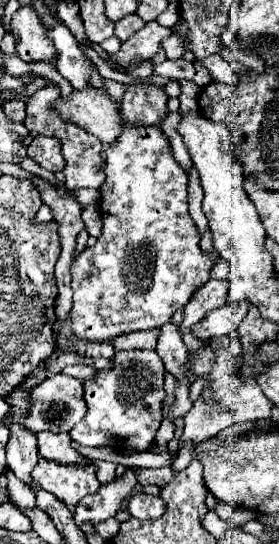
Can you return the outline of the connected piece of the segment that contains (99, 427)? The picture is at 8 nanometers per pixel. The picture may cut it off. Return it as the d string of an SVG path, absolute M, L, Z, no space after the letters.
M151 349L115 351L113 367L99 369L91 379L83 381L83 399L87 405L85 417L69 431L71 439L85 447L113 447L147 451L163 421L163 389L165 369L161 357Z

